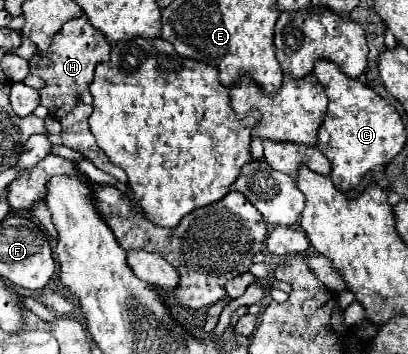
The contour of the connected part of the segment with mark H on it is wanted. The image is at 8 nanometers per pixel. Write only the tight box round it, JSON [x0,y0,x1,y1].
[31,16,111,120]

